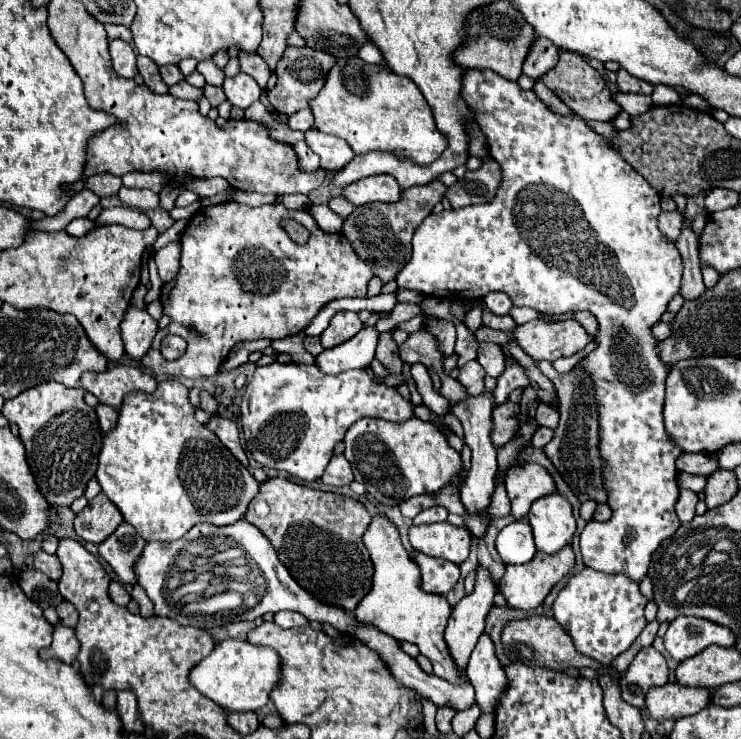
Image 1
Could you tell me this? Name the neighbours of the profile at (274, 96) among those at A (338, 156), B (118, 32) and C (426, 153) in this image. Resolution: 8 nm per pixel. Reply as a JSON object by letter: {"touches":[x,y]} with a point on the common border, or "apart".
{"A":"apart","B":"apart","C":{"touches":[324,84]}}

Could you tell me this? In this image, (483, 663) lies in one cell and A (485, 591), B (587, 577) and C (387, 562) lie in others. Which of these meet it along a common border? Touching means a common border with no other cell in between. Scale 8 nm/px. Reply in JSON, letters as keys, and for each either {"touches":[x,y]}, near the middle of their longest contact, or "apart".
{"A":{"touches":[472,649]},"B":"apart","C":{"touches":[467,675]}}

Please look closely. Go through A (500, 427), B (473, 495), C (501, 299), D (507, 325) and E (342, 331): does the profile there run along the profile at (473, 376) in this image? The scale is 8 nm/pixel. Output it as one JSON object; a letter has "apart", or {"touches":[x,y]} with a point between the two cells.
{"A":"apart","B":{"touches":[476,393]},"C":"apart","D":"apart","E":"apart"}

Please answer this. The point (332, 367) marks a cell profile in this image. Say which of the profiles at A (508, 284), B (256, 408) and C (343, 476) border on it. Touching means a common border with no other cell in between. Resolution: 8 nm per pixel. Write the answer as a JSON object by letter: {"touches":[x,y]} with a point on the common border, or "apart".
{"A":"apart","B":{"touches":[339,372]},"C":"apart"}

